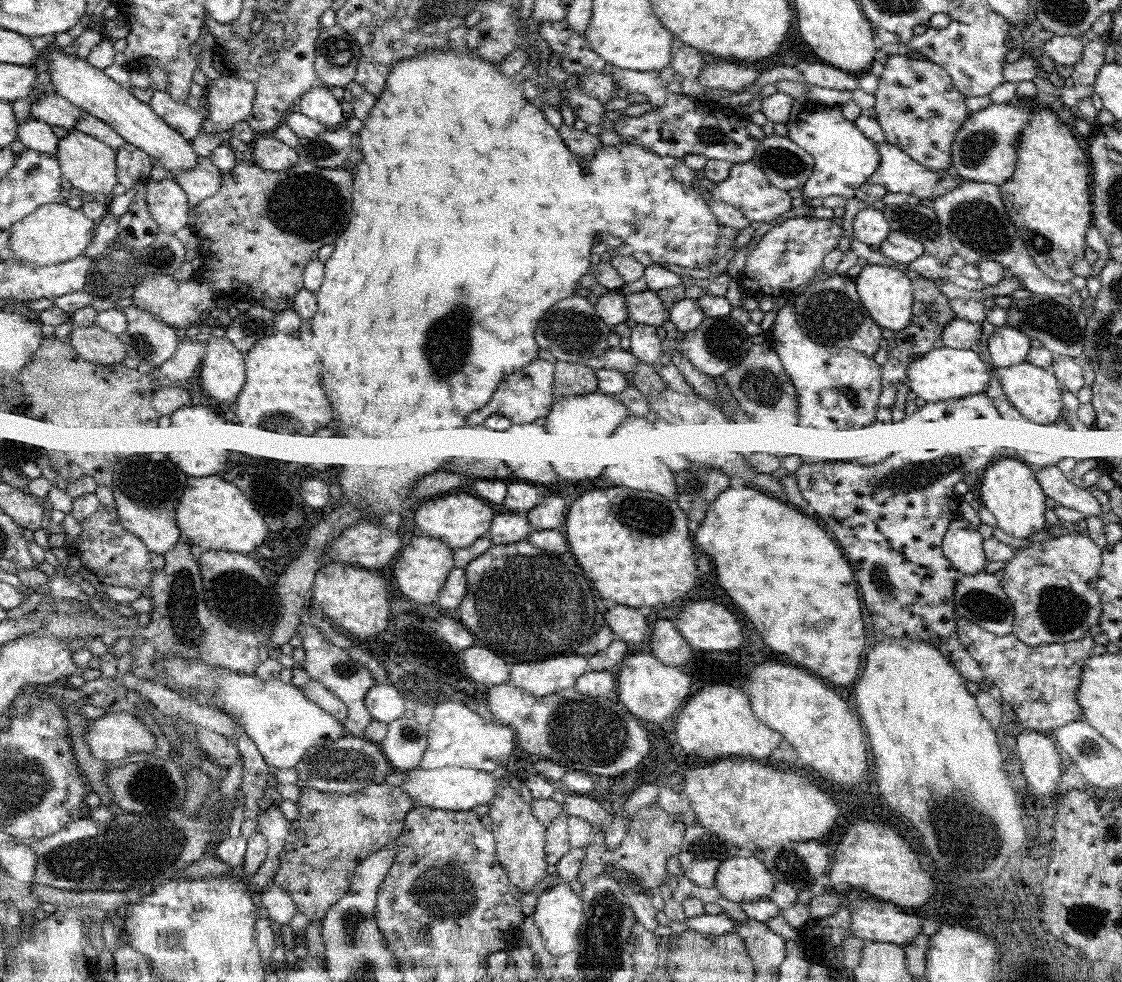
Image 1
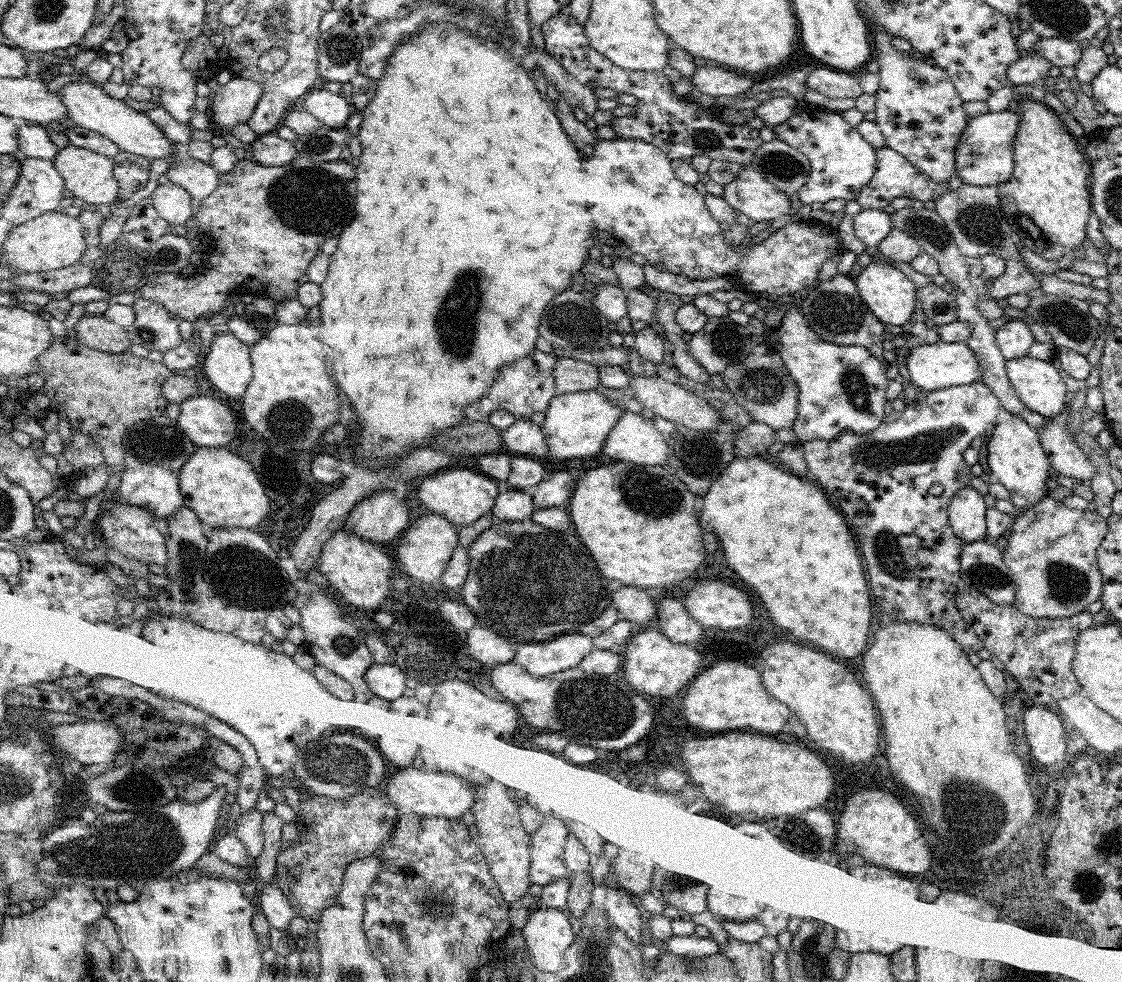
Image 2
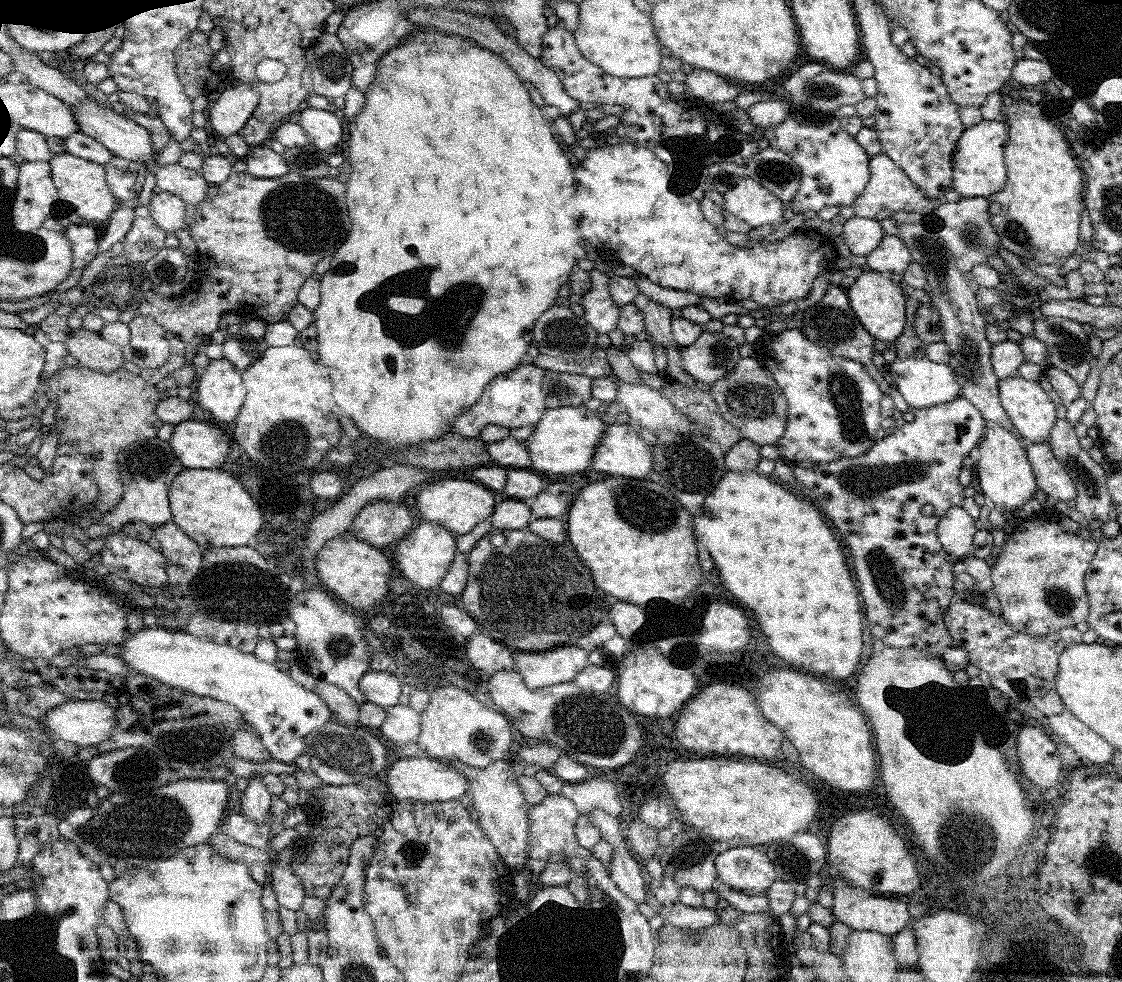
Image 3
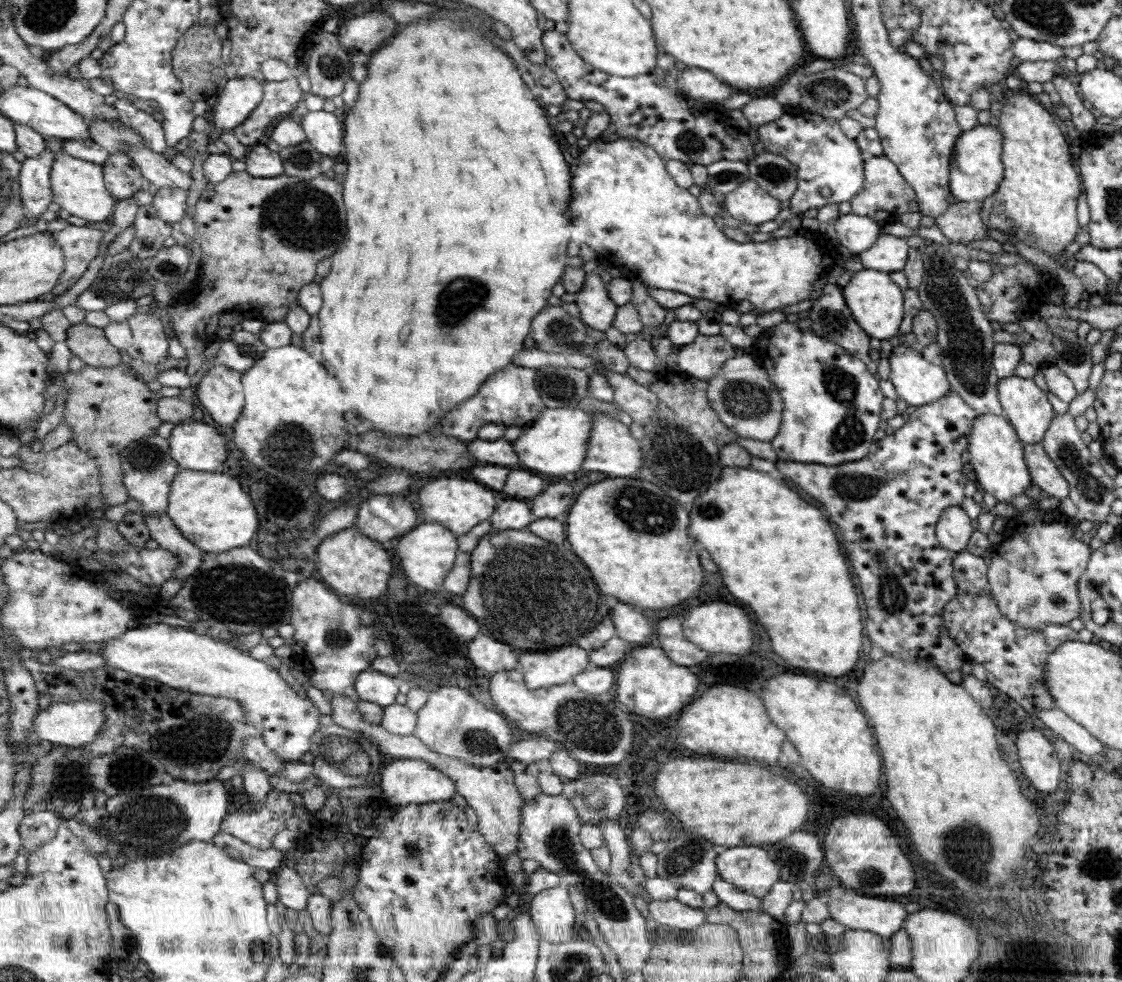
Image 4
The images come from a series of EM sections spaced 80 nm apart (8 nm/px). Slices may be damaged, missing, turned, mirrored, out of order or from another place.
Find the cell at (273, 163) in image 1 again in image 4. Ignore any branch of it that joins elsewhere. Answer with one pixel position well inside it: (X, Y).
(261, 162)

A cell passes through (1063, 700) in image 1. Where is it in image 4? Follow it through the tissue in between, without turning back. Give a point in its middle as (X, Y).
(1013, 657)

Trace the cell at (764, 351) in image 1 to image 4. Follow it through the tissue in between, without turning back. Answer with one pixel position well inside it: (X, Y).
(742, 395)

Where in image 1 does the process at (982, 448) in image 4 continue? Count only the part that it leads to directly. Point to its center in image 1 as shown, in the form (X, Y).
(1008, 491)

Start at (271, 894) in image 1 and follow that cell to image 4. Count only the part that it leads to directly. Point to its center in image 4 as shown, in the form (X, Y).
(293, 893)

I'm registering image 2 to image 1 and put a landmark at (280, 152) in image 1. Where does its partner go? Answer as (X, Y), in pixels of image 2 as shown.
(285, 150)

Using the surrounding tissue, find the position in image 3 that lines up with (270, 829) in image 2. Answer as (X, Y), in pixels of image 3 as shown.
(276, 811)

